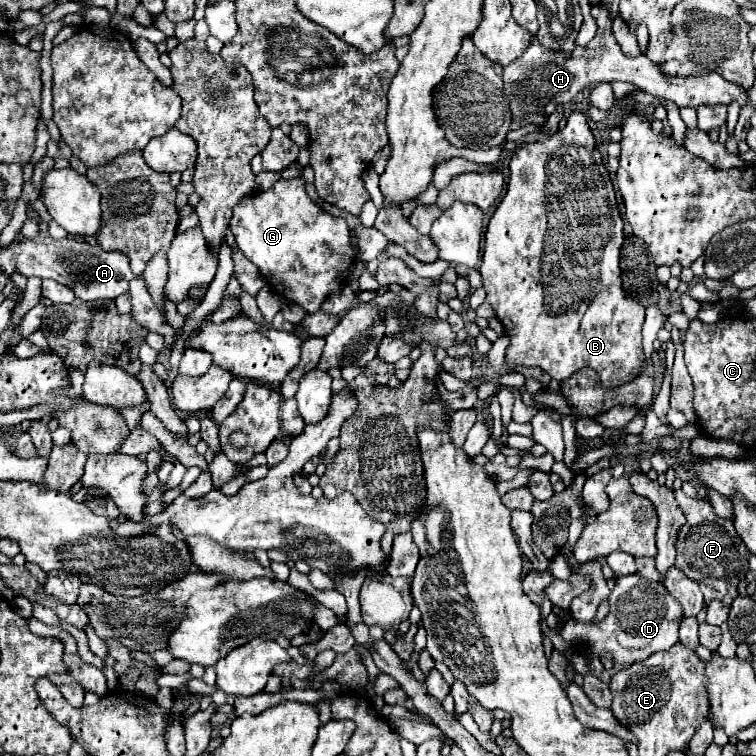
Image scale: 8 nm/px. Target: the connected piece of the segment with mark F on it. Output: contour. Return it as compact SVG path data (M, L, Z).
M675 491L675 499L687 517L685 527L679 531L677 539L677 563L679 571L685 571L689 579L701 585L705 595L705 603L711 599L719 599L721 603L733 603L737 597L737 585L749 571L749 551L737 535L731 519L721 519L711 509L707 499L691 499L683 491Z

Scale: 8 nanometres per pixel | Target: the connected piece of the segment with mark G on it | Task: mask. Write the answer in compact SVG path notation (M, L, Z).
M303 177L279 179L269 191L257 191L247 199L243 199L233 209L233 219L229 227L231 233L235 235L241 253L259 267L261 275L277 289L277 293L283 295L285 299L295 301L307 313L317 313L323 301L345 285L347 279L345 269L351 269L355 259L347 221L343 217L335 217L327 213L321 205L313 203L305 191Z

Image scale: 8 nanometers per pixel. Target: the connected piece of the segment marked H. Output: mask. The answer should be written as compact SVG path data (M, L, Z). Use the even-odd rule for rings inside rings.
M593 9L593 17L597 17L599 31L595 39L587 47L577 47L571 51L571 55L557 55L553 51L545 51L537 39L527 47L527 51L507 67L503 67L503 87L505 95L509 97L509 107L513 113L513 121L521 121L527 113L539 113L547 103L569 103L573 97L591 87L593 83L613 83L613 81L629 81L637 85L639 89L647 91L653 97L663 97L669 101L675 101L679 107L701 107L701 105L731 105L739 103L739 107L745 107L749 103L749 93L743 87L737 87L735 83L725 81L719 73L709 73L701 77L667 77L659 71L659 67L645 57L645 61L633 61L623 55L617 41L611 33L611 19L609 11L597 11Z

